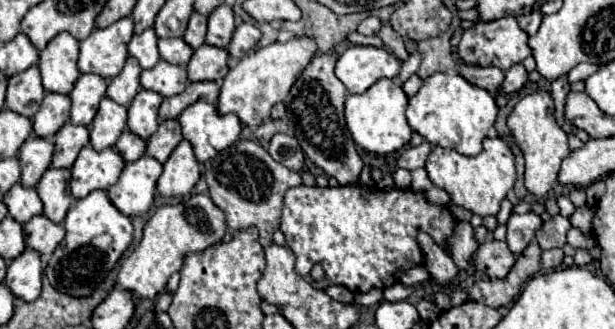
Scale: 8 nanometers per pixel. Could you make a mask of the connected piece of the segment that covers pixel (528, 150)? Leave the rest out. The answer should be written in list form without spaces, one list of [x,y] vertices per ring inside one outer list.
[[[534,92],[524,96],[508,116],[508,128],[520,146],[524,160],[526,160],[526,174],[524,186],[534,196],[544,196],[552,190],[558,180],[560,164],[570,154],[566,132],[554,120],[554,102],[548,92]]]

